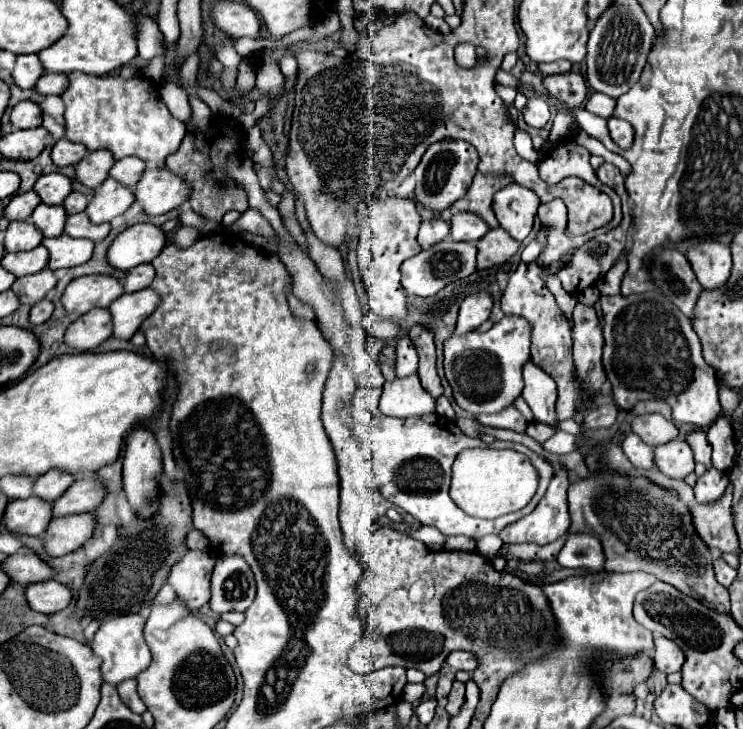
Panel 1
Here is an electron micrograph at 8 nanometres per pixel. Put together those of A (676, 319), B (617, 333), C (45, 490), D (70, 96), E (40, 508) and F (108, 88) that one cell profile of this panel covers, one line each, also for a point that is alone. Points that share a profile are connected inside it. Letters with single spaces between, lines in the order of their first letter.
A B
C
D F
E

